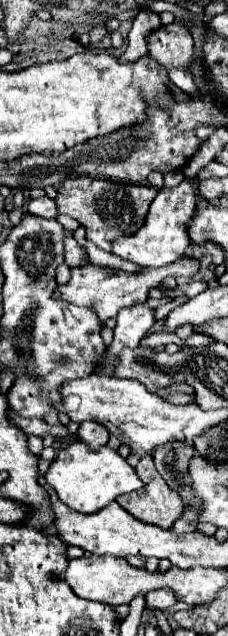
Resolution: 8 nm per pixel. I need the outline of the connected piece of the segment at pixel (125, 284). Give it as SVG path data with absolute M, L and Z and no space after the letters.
M186 256L172 262L170 266L140 268L138 272L126 272L126 270L118 270L118 268L86 264L86 266L80 266L80 268L72 268L70 282L66 286L58 286L58 292L54 292L54 296L62 296L62 298L66 298L66 300L70 300L72 304L78 304L78 306L92 306L98 312L98 318L104 324L108 318L114 318L120 312L120 308L134 306L138 302L146 302L148 292L152 288L160 288L164 278L174 276L174 278L188 278L190 280L198 272L200 272L200 260L198 258L186 258Z

